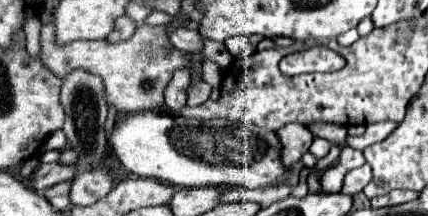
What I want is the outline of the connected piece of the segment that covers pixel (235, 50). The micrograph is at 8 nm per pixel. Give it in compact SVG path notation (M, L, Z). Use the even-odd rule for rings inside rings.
M236 36L230 37L225 41L227 51L234 58L244 58L251 54L254 54L256 47L250 42L249 38L246 36ZM247 49L247 54L244 53Z

